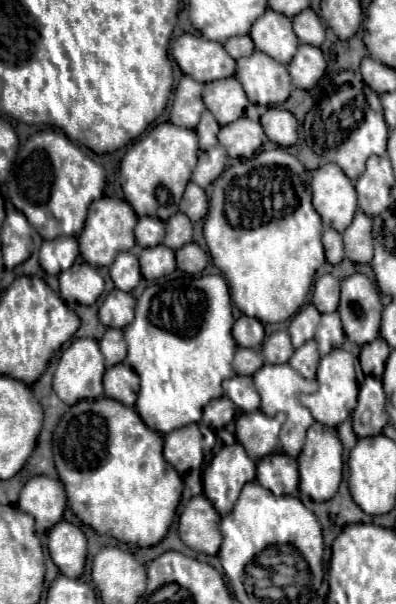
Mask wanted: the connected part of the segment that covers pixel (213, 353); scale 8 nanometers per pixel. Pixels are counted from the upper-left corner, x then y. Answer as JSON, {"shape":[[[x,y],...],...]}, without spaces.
{"shape":[[[179,276],[157,280],[147,286],[135,306],[135,320],[123,330],[129,346],[127,364],[141,378],[141,390],[135,404],[135,410],[143,418],[143,422],[159,432],[167,434],[175,428],[193,424],[201,420],[203,408],[213,398],[223,396],[223,380],[235,376],[231,362],[235,354],[235,340],[231,336],[233,328],[233,312],[231,312],[231,296],[223,276]]]}

